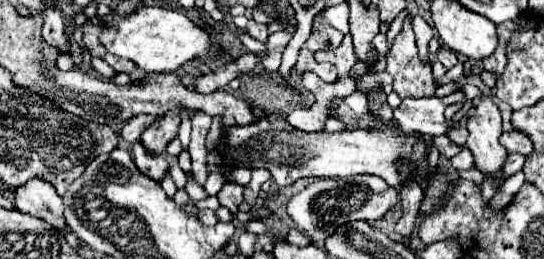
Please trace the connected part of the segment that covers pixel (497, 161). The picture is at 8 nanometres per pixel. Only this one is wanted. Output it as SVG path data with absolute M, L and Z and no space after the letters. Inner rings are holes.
M475 96L473 98L473 108L475 112L467 116L467 130L469 130L469 136L467 136L467 148L473 152L475 156L475 166L481 170L481 172L487 172L489 176L493 178L499 178L499 182L503 182L501 178L501 166L507 158L507 150L499 144L499 136L503 134L503 128L501 128L501 114L499 114L499 108L495 104L495 100L491 96Z

